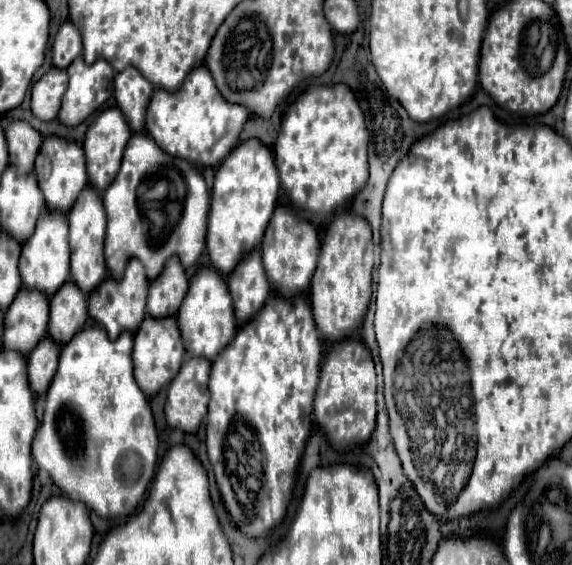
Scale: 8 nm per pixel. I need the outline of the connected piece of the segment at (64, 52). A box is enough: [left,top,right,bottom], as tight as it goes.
[52,21,82,69]

